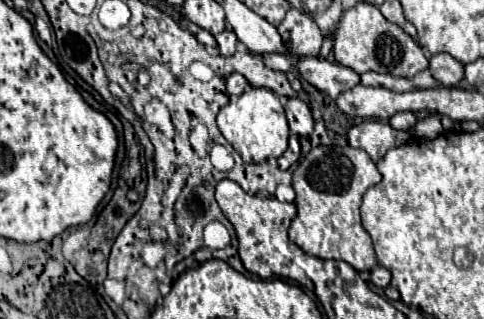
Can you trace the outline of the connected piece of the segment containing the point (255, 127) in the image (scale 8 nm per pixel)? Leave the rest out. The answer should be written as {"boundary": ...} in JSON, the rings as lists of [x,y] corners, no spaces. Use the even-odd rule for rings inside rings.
{"boundary":[[[249,87],[247,91],[243,91],[243,95],[221,107],[217,115],[217,127],[245,163],[259,163],[269,157],[281,157],[287,149],[289,125],[285,109],[271,89]]]}

